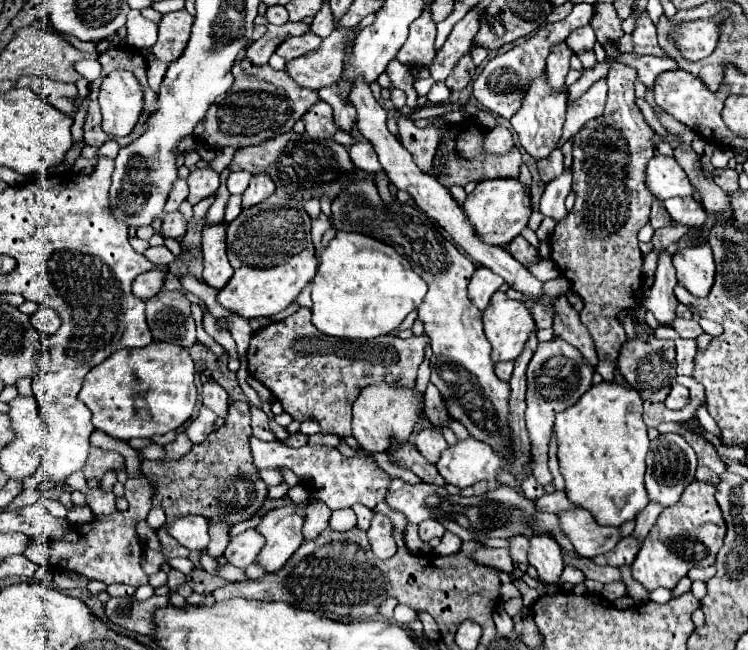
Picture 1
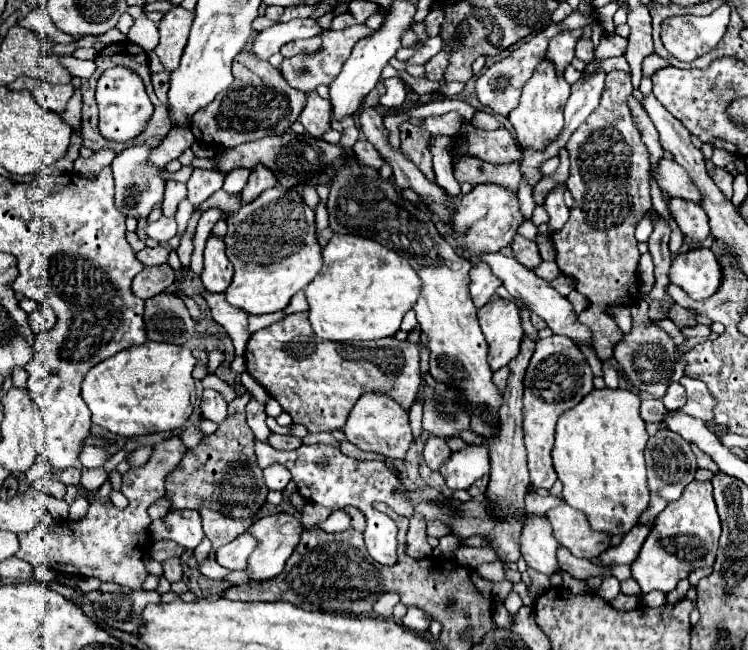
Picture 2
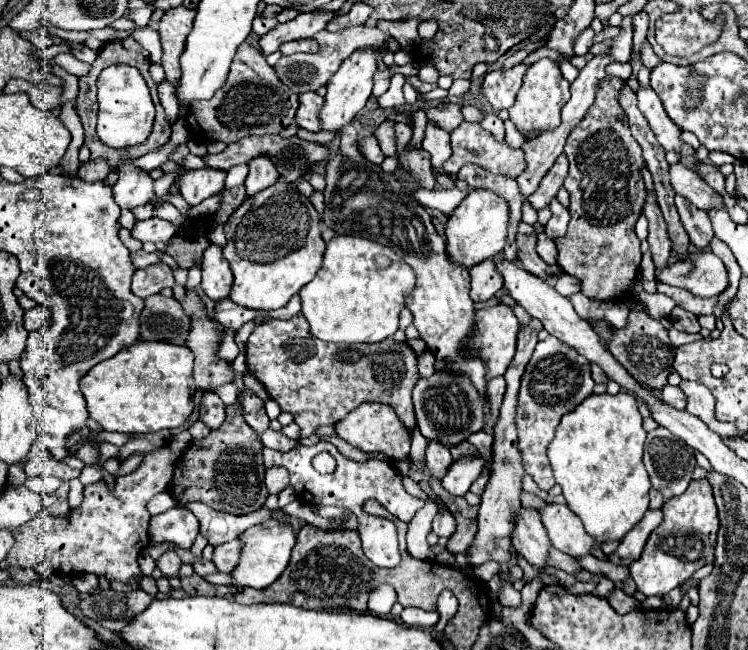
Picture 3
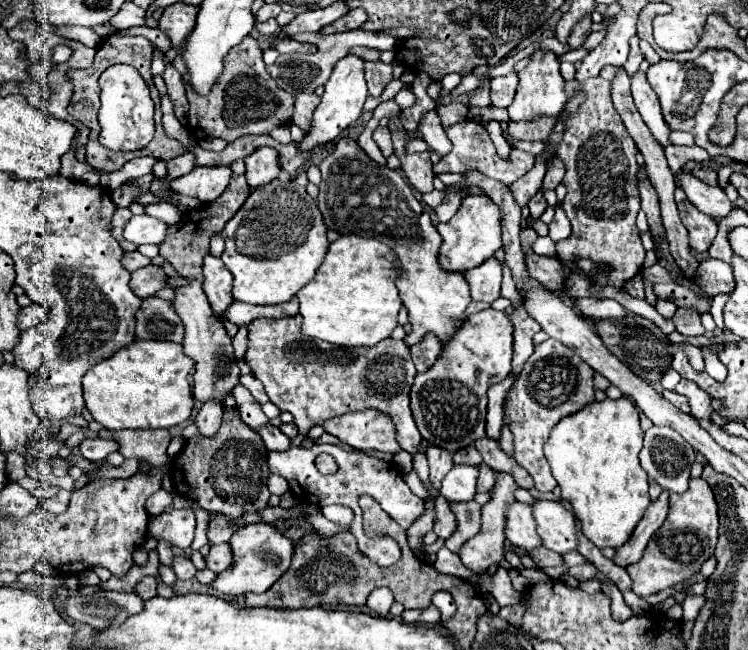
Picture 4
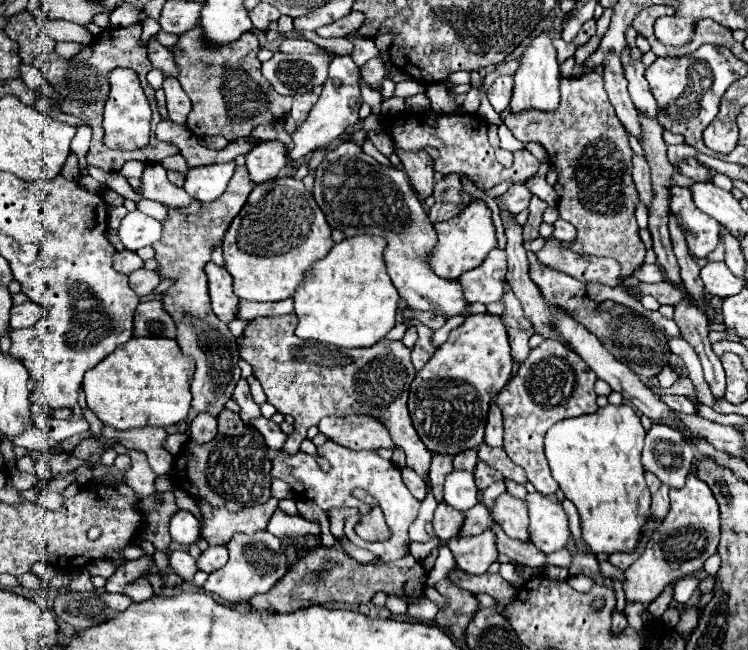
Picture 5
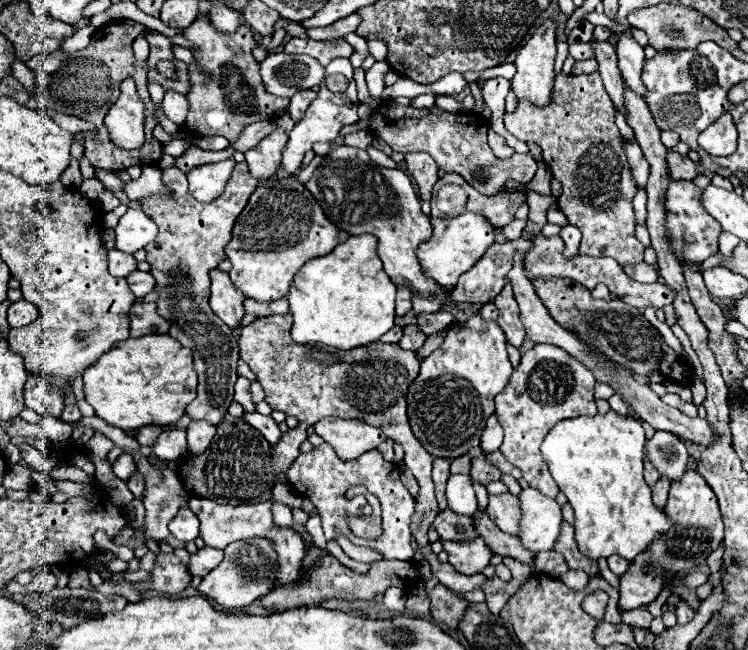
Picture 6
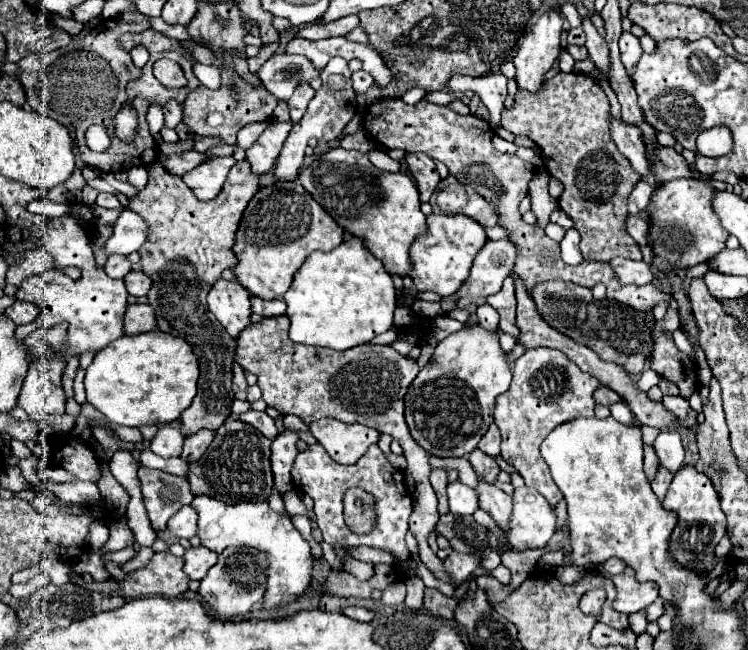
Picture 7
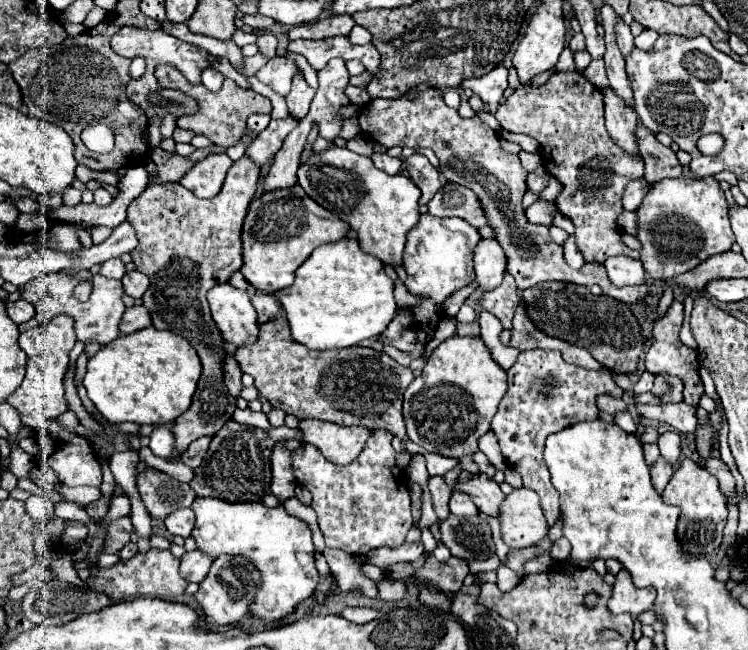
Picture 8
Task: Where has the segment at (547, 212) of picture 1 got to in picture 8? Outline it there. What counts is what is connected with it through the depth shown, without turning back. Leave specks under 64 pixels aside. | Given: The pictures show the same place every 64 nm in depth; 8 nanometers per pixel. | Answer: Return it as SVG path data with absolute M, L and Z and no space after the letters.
M568 236L568 240L564 242L564 260L572 266L572 268L580 268L584 264L584 258L578 248L576 248L576 240L574 236Z

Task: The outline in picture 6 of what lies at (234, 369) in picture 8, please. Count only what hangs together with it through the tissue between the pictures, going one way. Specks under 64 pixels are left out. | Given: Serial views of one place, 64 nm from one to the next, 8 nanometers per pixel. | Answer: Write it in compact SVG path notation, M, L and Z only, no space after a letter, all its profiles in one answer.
M238 378L236 382L236 394L234 394L234 400L242 404L244 408L244 414L250 414L250 412L256 412L256 404L252 402L252 396L250 396L250 380L248 378Z

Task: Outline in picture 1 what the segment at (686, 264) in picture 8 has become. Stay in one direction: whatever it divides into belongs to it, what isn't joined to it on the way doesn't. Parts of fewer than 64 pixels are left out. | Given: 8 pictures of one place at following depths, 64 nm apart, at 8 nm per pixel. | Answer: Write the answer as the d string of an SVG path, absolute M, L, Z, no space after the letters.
M692 196L668 198L668 200L664 200L664 208L672 216L672 220L676 220L678 224L686 224L690 228L700 228L706 222L704 208Z

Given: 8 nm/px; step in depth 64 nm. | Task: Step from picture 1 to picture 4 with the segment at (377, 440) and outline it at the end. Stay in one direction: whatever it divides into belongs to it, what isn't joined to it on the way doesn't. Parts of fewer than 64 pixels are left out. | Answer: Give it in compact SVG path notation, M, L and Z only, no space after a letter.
M366 408L326 420L322 426L328 434L354 446L356 450L378 450L388 454L400 452L400 444L396 440L396 424L392 424L392 418L386 412Z

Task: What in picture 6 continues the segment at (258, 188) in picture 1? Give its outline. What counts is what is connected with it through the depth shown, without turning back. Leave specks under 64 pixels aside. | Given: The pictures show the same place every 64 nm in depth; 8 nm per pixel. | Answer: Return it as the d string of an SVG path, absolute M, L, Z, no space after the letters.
M278 128L276 132L266 136L258 146L254 146L244 154L250 174L256 180L268 180L278 172L286 142L288 142L288 134L282 128Z

